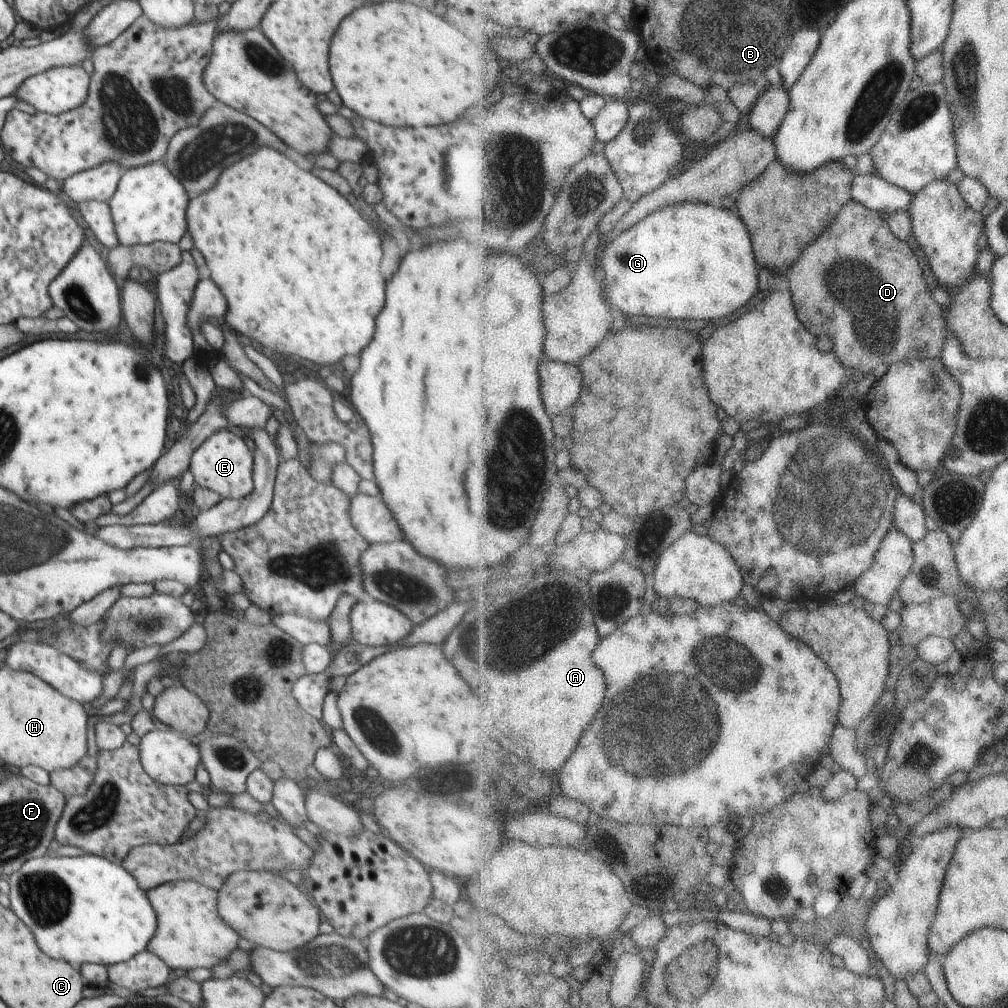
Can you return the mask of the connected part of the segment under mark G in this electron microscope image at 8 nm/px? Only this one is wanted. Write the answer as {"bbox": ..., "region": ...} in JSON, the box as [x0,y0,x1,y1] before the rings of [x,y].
{"bbox":[602,202,760,324],"region":[[[684,202],[677,203],[667,208],[654,212],[651,216],[644,218],[643,222],[636,224],[632,229],[629,229],[625,234],[620,236],[609,248],[604,250],[602,268],[606,272],[606,277],[602,280],[604,286],[604,295],[608,300],[613,310],[622,311],[626,316],[644,316],[651,321],[664,323],[666,320],[704,320],[710,323],[715,322],[723,324],[730,321],[732,316],[738,314],[748,308],[760,293],[760,266],[759,259],[756,255],[755,243],[753,242],[753,235],[748,227],[748,224],[743,220],[738,210],[727,210],[721,208],[716,203],[702,203],[702,202]]]}

